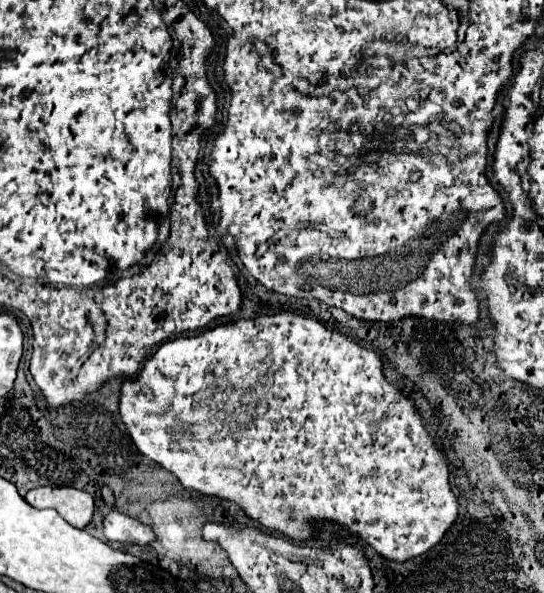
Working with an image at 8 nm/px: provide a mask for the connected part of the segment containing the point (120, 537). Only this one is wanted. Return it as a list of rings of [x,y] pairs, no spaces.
[[[112,510],[106,518],[104,518],[104,536],[112,542],[128,542],[128,544],[138,544],[142,548],[150,546],[156,536],[152,532],[152,528],[144,526],[142,522],[118,512],[118,510]]]

